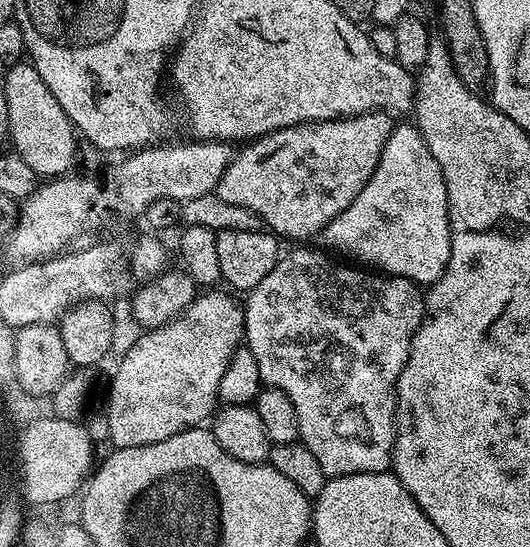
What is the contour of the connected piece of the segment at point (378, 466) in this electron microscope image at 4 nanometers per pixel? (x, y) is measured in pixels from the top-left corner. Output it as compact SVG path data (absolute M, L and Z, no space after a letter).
M292 247L277 261L276 265L248 294L248 305L243 306L244 331L246 334L246 348L254 355L258 363L258 375L261 382L269 389L286 391L290 395L290 403L298 411L298 427L300 440L322 463L322 471L328 478L345 477L355 473L386 473L392 467L392 444L396 441L396 384L402 375L402 367L408 358L412 346L412 336L424 322L425 294L421 286L405 277L389 277L379 271L369 271L364 267L357 267L352 263L341 263L339 260L331 261L327 252L319 253L316 249L308 247Z

